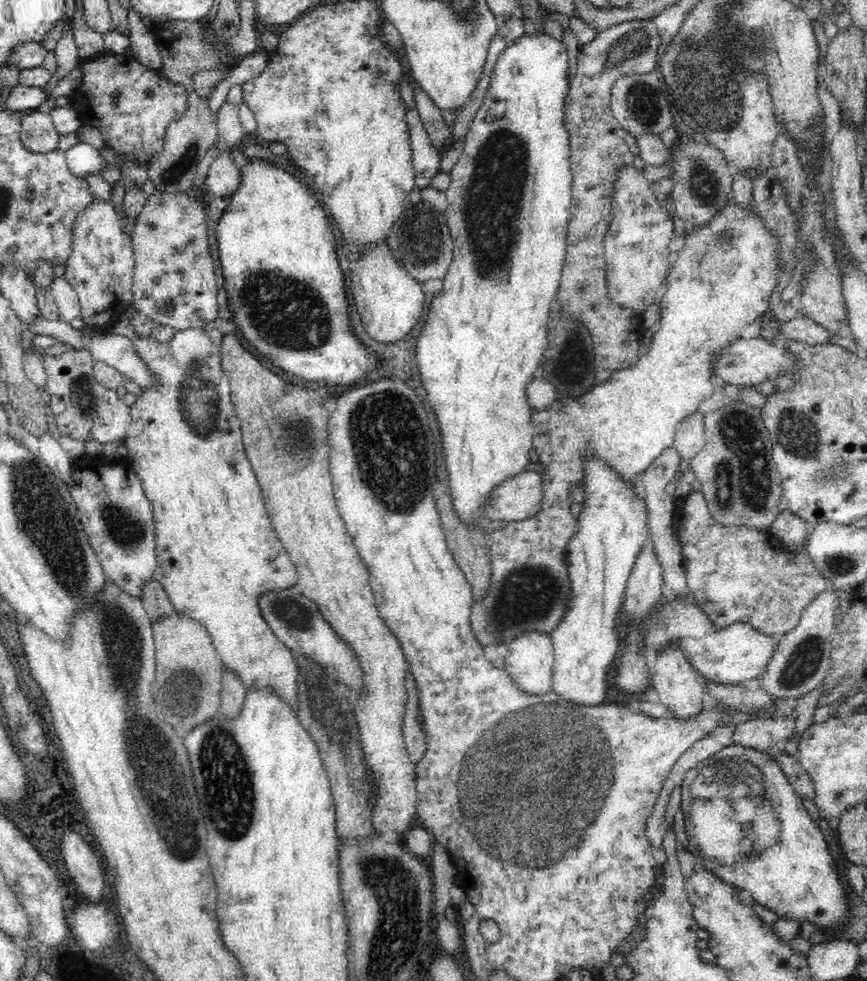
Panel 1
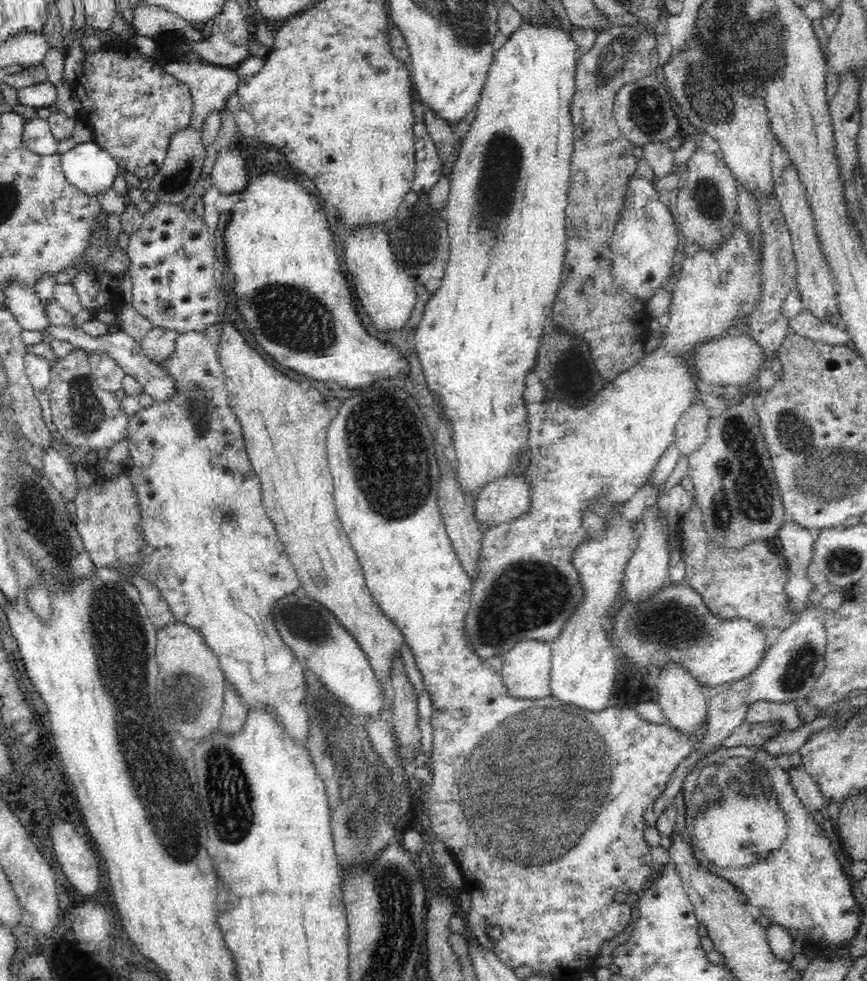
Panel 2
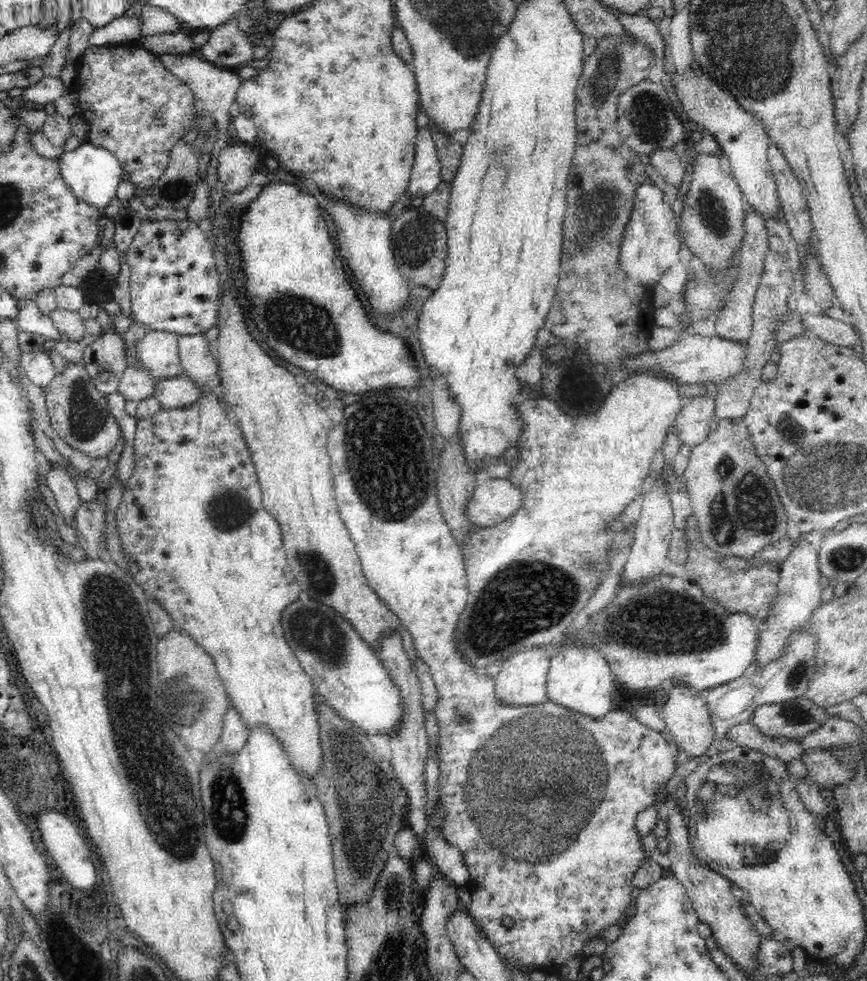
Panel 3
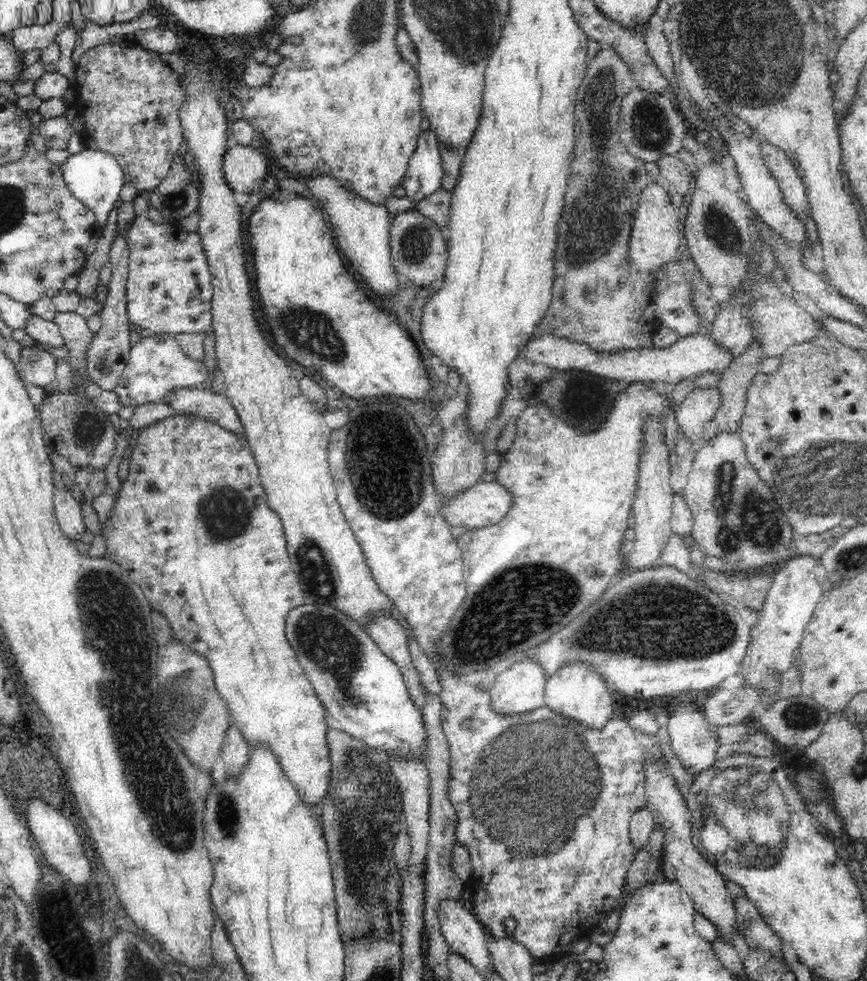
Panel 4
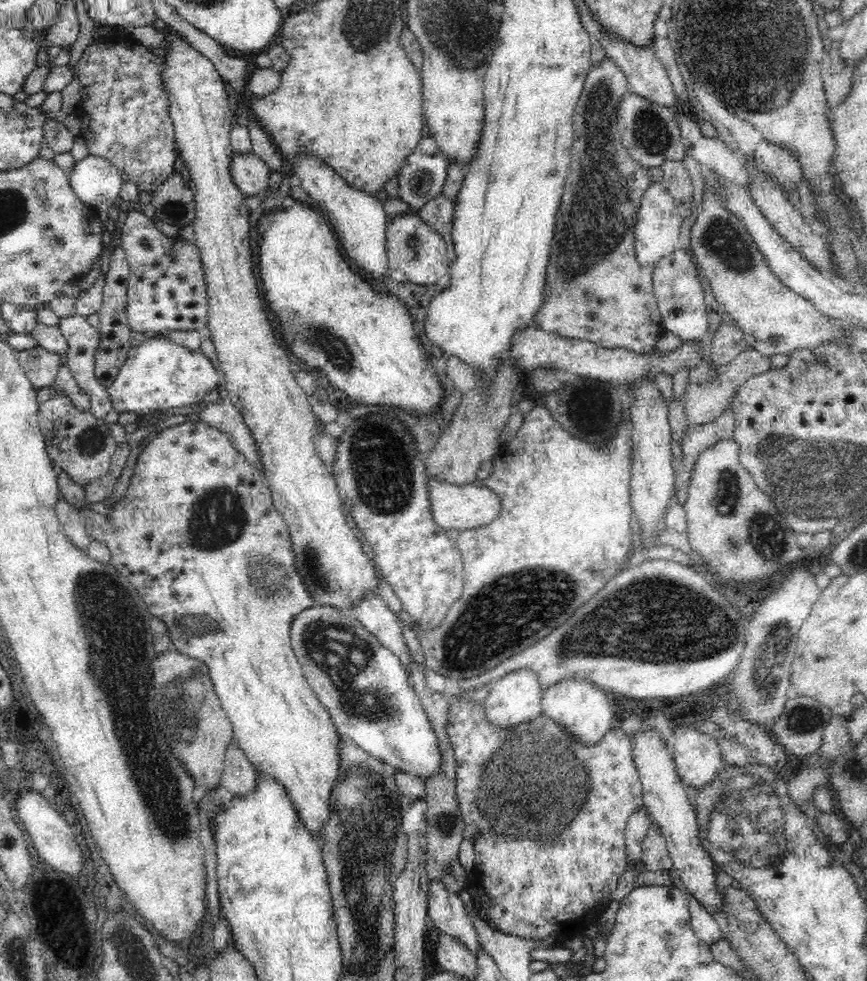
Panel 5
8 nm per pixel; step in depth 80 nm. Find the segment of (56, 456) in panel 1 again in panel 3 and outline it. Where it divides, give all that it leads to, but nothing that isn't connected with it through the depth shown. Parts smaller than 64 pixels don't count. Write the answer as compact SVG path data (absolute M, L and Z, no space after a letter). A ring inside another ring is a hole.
M61 465L47 468L46 484L54 494L60 514L66 524L70 525L81 501L76 489L76 476L71 471L65 471Z

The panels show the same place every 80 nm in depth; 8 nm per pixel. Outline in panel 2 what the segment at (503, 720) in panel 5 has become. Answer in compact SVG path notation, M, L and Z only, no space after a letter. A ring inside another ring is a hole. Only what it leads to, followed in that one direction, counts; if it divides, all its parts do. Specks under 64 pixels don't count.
M526 639L516 643L502 655L503 666L500 675L503 677L507 692L519 700L542 700L551 695L551 643L538 639Z

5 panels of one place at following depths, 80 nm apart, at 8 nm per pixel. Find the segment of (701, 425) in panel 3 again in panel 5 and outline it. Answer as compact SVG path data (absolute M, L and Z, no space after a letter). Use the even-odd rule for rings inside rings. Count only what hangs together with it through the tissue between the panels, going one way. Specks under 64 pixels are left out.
M749 347L732 358L729 364L718 372L717 379L701 385L689 383L684 401L682 401L683 411L689 426L700 426L717 419L729 406L732 396L736 394L744 381L771 369L769 359L770 356L764 356L759 350Z

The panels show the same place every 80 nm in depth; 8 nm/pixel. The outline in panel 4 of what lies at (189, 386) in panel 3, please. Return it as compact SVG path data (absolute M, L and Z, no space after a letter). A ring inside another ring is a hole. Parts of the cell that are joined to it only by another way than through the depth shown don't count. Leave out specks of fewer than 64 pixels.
M176 387L165 403L172 406L177 413L212 419L214 423L220 424L246 441L238 413L222 392L214 393L210 389Z

